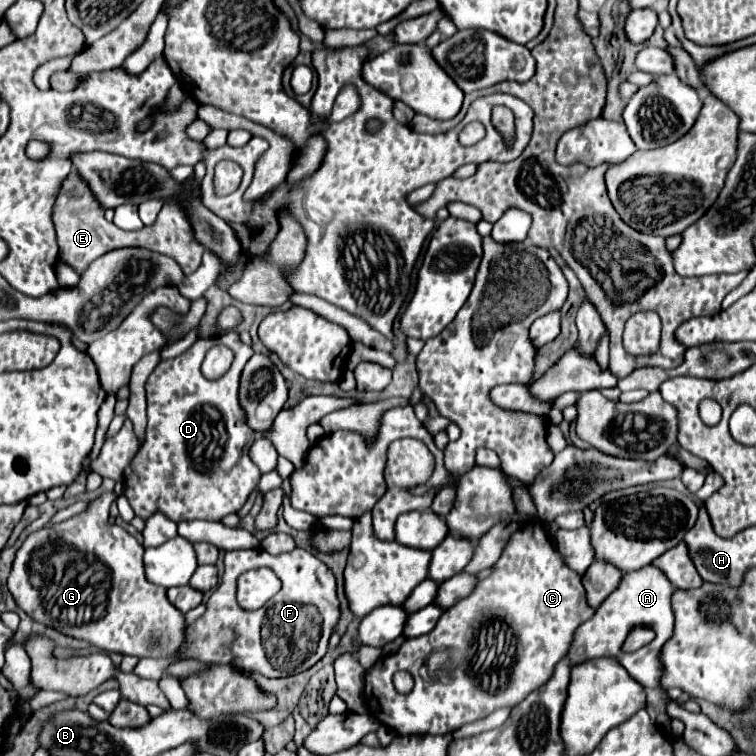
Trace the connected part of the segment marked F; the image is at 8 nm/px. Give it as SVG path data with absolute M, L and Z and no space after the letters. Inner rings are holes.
M295 547L293 551L281 555L269 555L263 549L227 551L223 563L225 571L221 585L207 599L205 613L187 627L179 651L165 659L139 659L135 675L159 681L169 665L185 659L197 659L203 663L233 663L239 669L255 671L265 677L289 677L307 671L325 655L327 641L339 619L339 601L335 595L335 577L323 561L319 561L309 551ZM255 567L271 567L283 581L283 587L265 607L251 613L237 605L235 585L241 573ZM321 633L327 637L321 639Z

